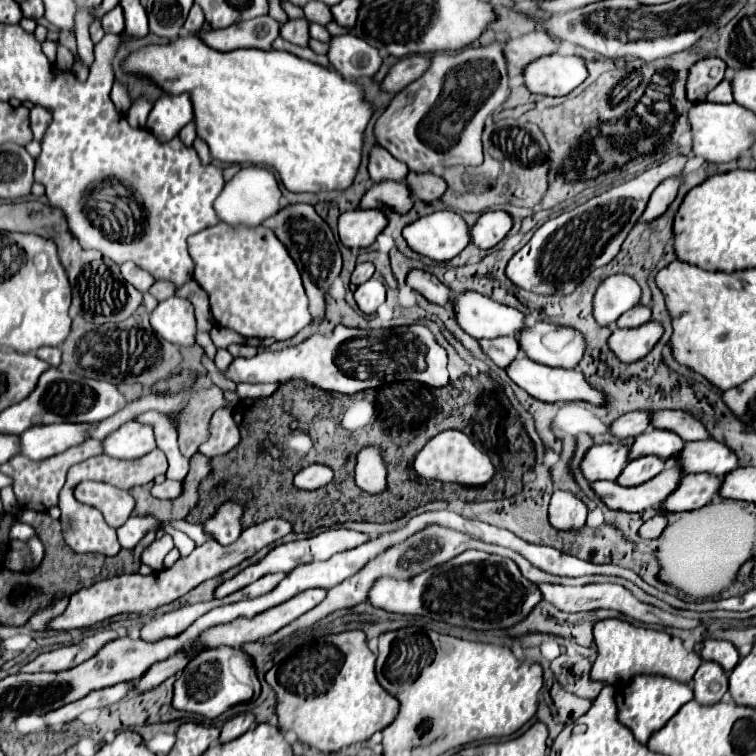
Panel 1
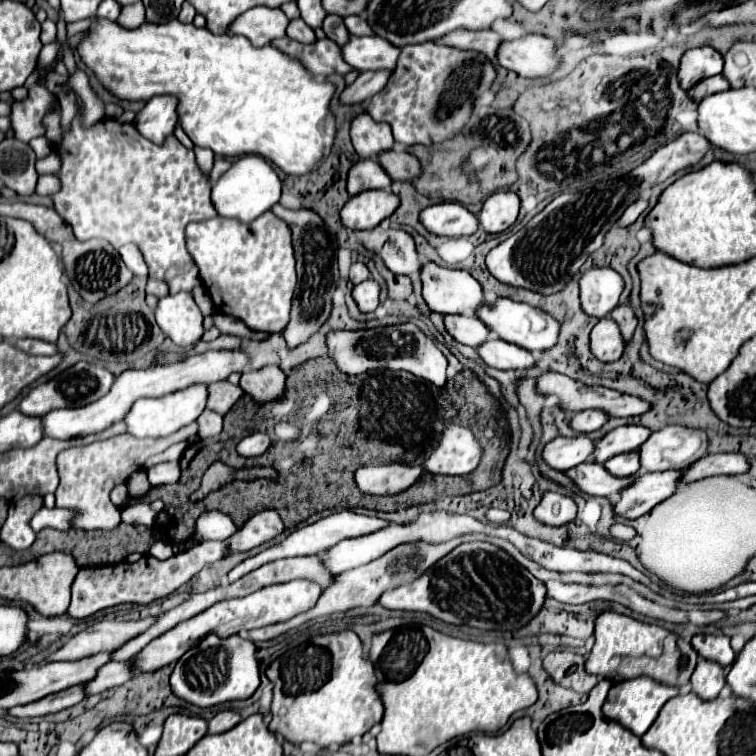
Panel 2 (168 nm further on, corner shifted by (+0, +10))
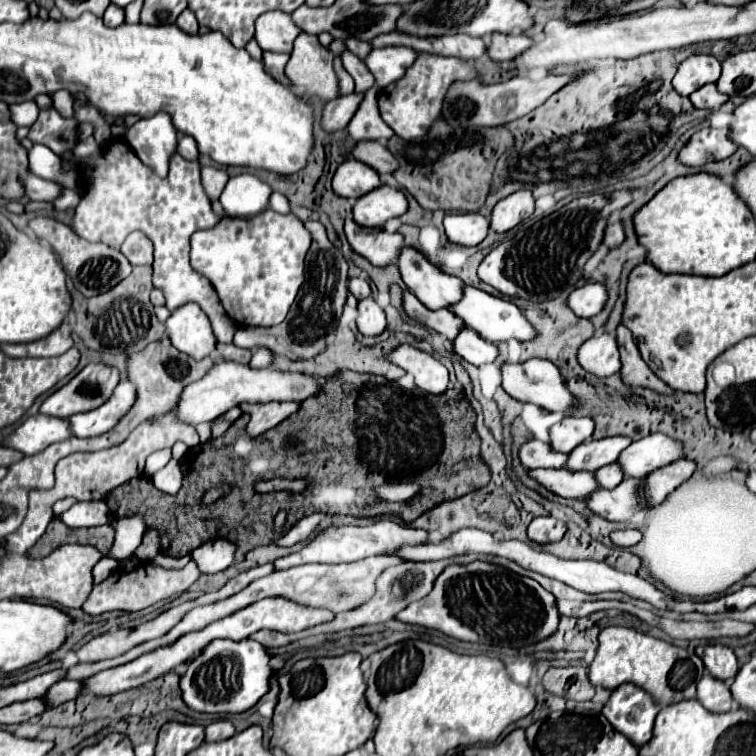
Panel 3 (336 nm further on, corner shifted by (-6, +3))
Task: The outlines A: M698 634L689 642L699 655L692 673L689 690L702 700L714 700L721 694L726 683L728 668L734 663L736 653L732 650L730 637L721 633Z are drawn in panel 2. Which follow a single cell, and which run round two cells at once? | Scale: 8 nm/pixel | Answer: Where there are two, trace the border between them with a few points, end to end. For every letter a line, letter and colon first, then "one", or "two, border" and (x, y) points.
A: two, border (699, 657), (718, 662), (727, 668)

